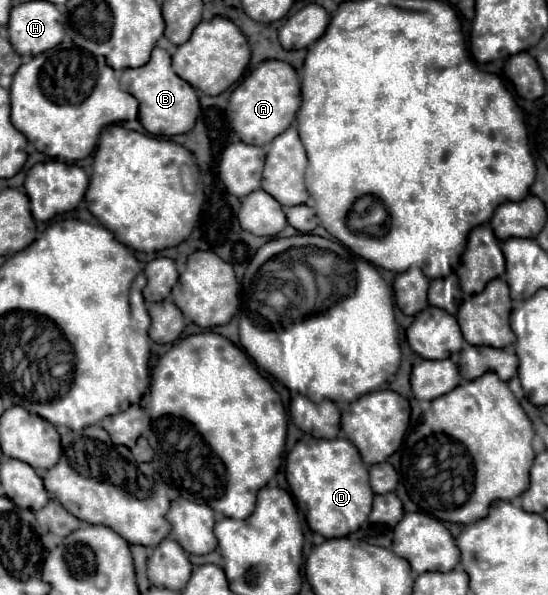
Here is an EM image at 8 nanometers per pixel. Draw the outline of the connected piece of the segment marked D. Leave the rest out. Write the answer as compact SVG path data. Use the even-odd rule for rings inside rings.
M305 435L287 455L285 477L309 527L325 539L355 533L371 513L373 491L367 465L361 461L357 447L349 439L315 439Z

